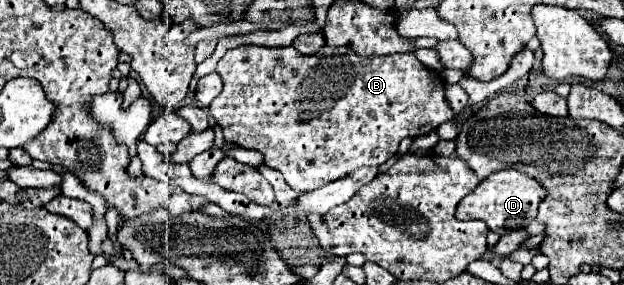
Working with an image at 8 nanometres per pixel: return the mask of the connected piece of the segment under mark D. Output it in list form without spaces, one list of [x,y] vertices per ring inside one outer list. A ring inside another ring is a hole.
[[[499,170],[485,178],[471,194],[467,194],[455,212],[457,220],[483,220],[489,230],[497,234],[507,234],[519,228],[525,228],[535,216],[537,216],[537,206],[545,198],[545,188],[529,178],[527,174],[521,174],[517,170]]]

